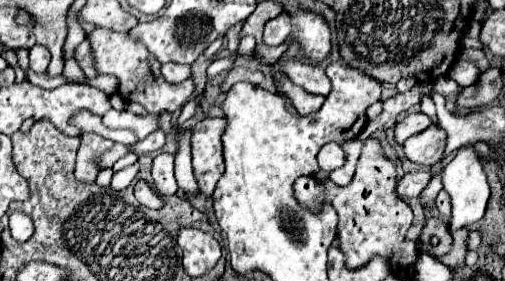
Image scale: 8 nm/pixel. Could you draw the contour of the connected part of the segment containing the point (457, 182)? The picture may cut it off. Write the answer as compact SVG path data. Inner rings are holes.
M465 146L465 148L459 150L459 154L443 168L441 180L443 180L443 188L451 196L453 218L451 218L449 228L453 232L471 226L475 222L475 218L483 218L485 208L487 208L487 200L489 200L489 184L487 184L487 176L481 168L481 162L479 162L477 152L473 150L473 146ZM475 184L477 184L477 188L475 188Z

